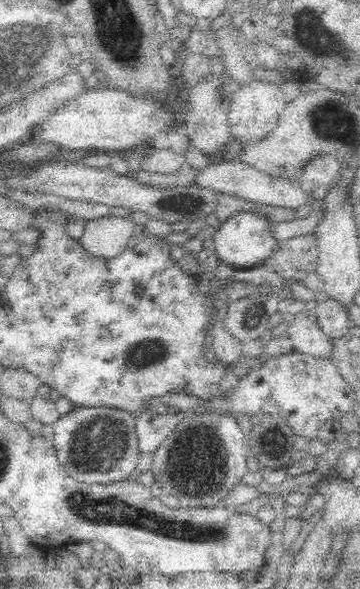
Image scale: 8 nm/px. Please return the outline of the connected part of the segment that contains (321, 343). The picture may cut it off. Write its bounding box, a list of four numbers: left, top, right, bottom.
[287,309,333,359]

